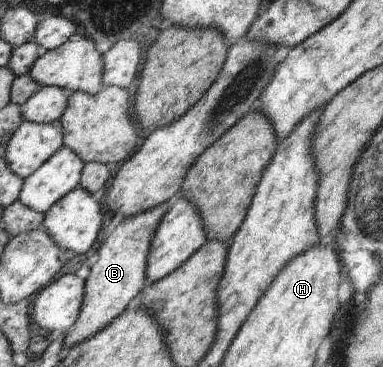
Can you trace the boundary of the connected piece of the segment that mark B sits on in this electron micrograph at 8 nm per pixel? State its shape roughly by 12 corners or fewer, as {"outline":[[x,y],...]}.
{"outline":[[173,201],[122,220],[90,263],[65,351],[139,298]]}

